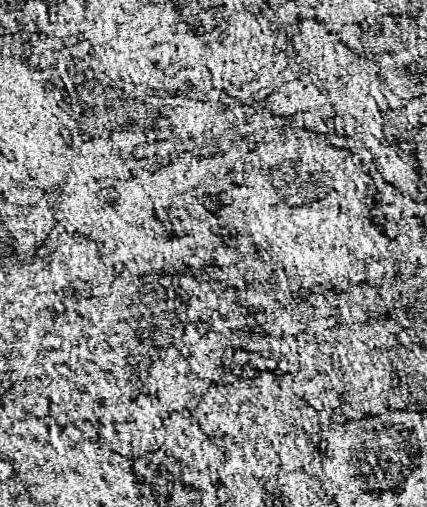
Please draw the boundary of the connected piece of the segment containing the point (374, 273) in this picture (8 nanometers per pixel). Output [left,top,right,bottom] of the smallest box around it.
[366,264,386,290]

